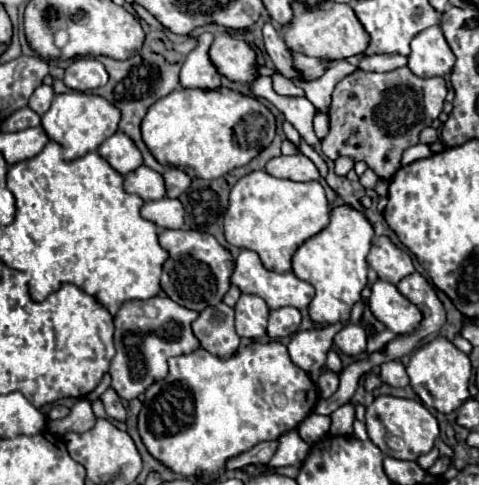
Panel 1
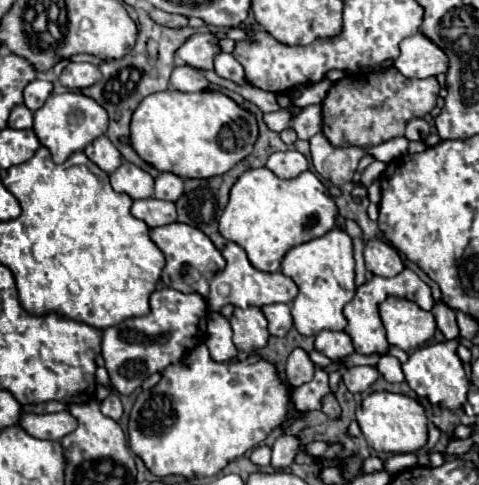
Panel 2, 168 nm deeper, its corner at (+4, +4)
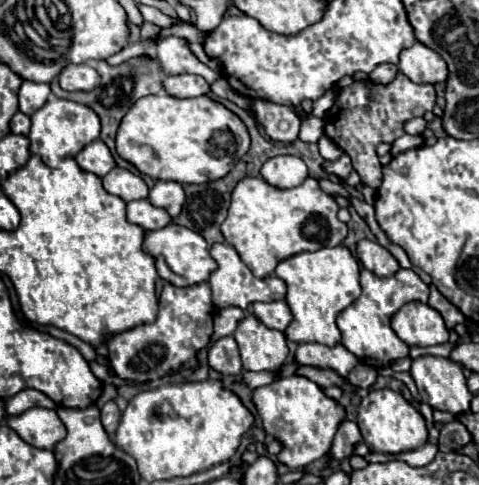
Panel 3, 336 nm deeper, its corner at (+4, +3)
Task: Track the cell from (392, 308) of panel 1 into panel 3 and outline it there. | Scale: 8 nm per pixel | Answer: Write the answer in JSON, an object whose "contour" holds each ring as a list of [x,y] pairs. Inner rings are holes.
{"contour":[[[419,301],[403,305],[393,315],[391,327],[409,347],[431,347],[447,343],[449,339],[441,313]]]}

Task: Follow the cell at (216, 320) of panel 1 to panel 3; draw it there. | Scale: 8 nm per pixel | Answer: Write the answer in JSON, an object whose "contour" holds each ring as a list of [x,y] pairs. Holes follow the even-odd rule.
{"contour":[[[233,337],[217,339],[209,349],[207,361],[209,361],[209,367],[219,371],[221,375],[239,375],[243,371],[237,343]]]}

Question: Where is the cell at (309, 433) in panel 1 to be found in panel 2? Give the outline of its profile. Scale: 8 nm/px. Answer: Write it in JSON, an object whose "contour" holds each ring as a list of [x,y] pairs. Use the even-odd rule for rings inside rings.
{"contour":[[[281,434],[275,444],[273,444],[273,456],[271,456],[271,464],[275,468],[285,468],[285,466],[291,466],[297,452],[299,452],[299,436],[293,436],[293,434]]]}

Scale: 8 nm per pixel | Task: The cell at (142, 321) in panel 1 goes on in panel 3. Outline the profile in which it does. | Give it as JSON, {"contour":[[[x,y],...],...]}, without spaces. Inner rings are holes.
{"contour":[[[165,283],[159,297],[157,319],[149,325],[139,325],[125,333],[119,333],[107,343],[109,359],[117,377],[145,383],[161,379],[179,369],[195,369],[199,349],[203,349],[211,341],[213,317],[215,317],[215,307],[207,283],[191,287],[175,287],[171,283]],[[203,325],[207,327],[205,331]],[[193,337],[199,337],[199,341],[197,339],[191,341]]]}

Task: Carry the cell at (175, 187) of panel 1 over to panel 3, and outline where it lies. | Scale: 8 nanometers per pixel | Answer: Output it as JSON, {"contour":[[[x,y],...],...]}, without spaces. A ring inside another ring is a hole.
{"contour":[[[157,181],[149,193],[149,201],[151,205],[165,209],[171,217],[177,217],[183,209],[185,193],[183,193],[183,187],[175,181]]]}

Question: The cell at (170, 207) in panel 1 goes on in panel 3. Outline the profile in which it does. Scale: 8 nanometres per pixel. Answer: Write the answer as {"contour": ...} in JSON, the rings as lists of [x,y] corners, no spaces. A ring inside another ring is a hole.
{"contour":[[[147,199],[127,203],[127,219],[129,219],[129,223],[135,223],[135,225],[143,227],[145,231],[163,229],[165,225],[171,223],[169,213],[165,209],[153,207]]]}

